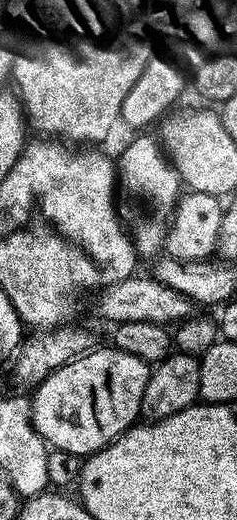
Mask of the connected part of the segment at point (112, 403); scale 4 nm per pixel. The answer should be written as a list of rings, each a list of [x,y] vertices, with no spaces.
[[[112,346],[94,347],[71,363],[55,369],[43,383],[37,385],[31,396],[33,429],[45,439],[50,449],[67,450],[67,454],[75,454],[82,458],[94,456],[138,423],[143,392],[147,390],[150,373],[150,365],[131,354],[121,352]]]

